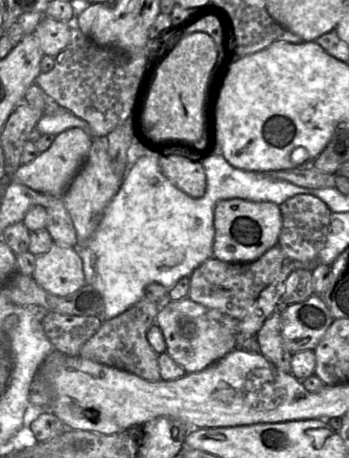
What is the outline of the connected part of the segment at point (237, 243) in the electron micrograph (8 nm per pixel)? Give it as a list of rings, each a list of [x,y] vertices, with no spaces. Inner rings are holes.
[[[240,198],[223,199],[214,208],[213,257],[230,263],[250,263],[278,243],[282,228],[279,205]]]

